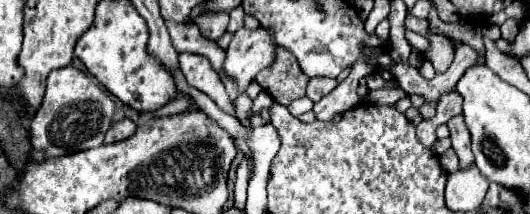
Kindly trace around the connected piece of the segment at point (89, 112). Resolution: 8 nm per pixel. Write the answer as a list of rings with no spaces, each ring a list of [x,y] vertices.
[[[74,66],[58,68],[48,74],[46,94],[42,106],[36,110],[30,122],[30,136],[34,150],[42,152],[44,158],[74,154],[88,148],[98,148],[104,142],[106,130],[112,126],[114,102],[106,90],[88,74]]]

